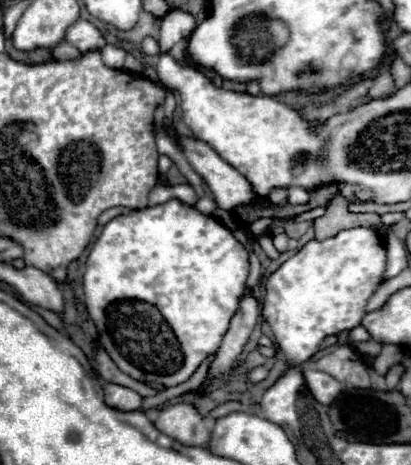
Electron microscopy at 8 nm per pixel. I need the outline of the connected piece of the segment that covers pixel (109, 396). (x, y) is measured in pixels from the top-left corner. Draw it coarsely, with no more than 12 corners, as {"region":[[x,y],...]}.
{"region":[[104,385],[106,405],[140,409],[142,397],[128,387]]}

